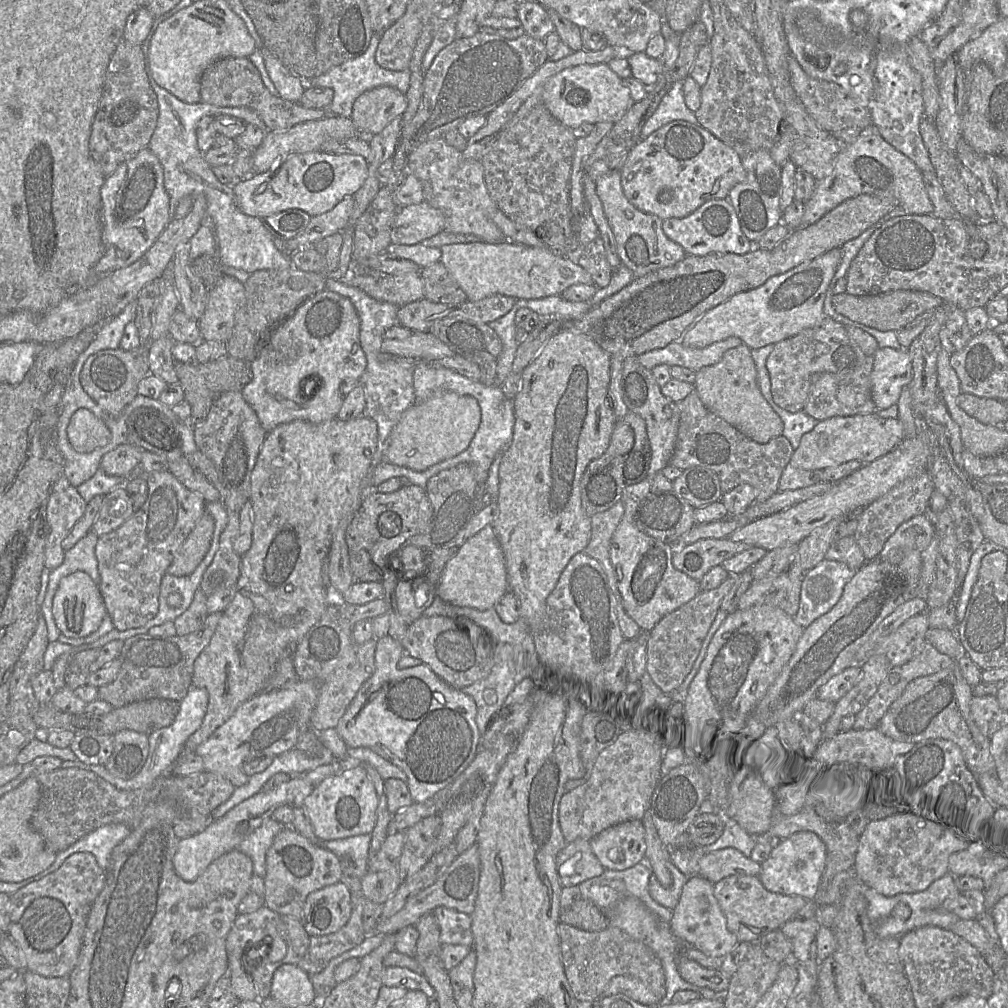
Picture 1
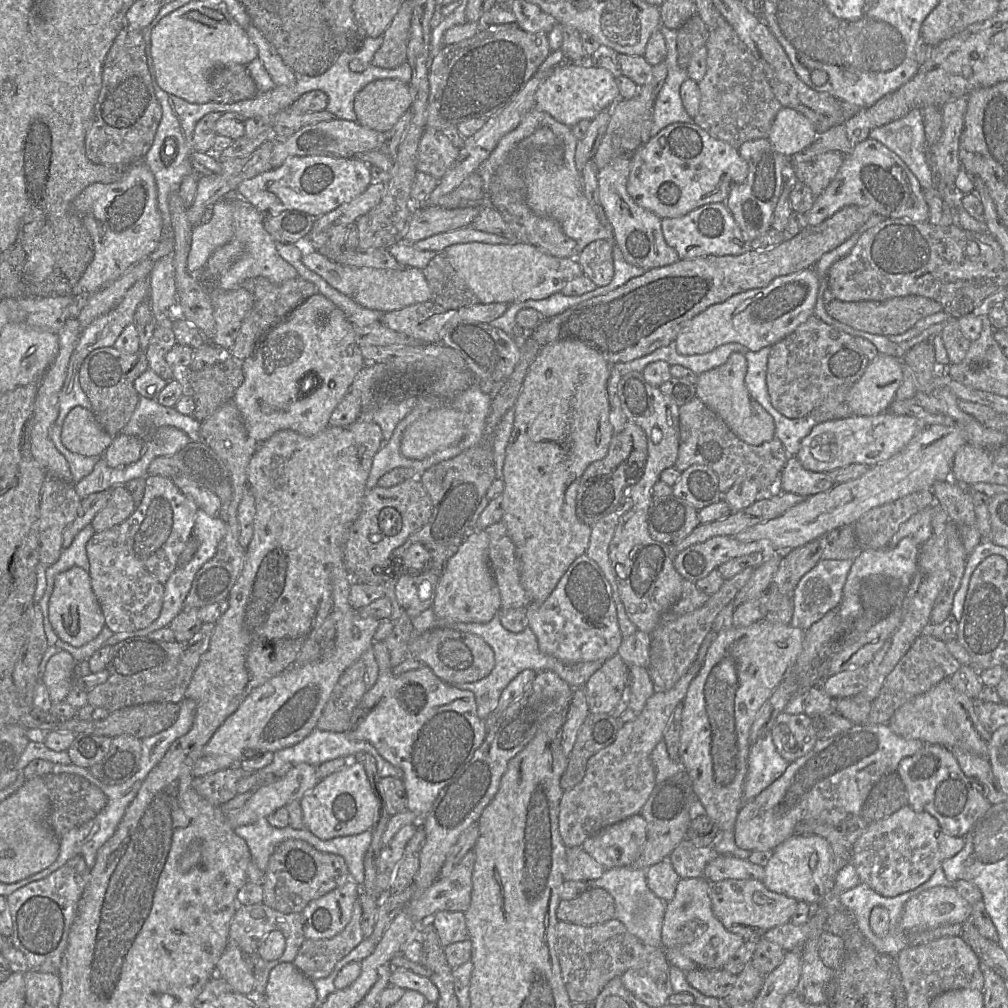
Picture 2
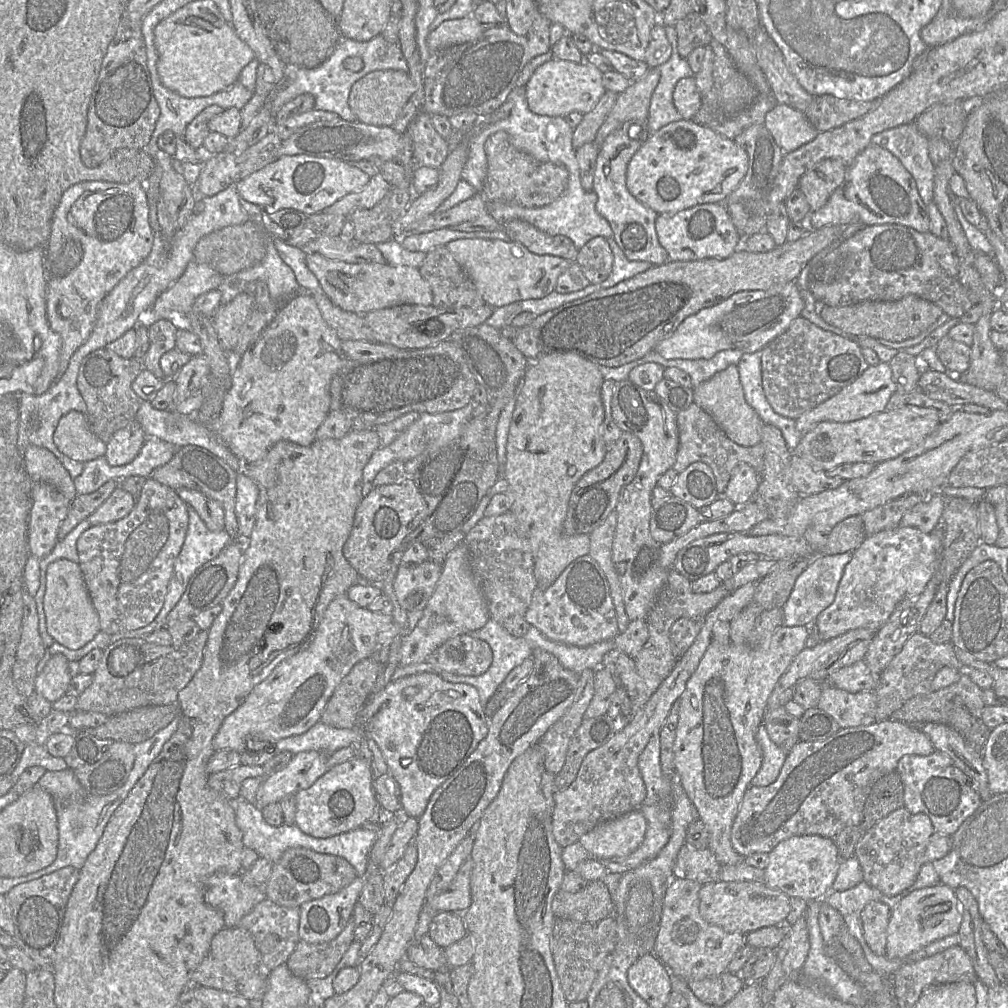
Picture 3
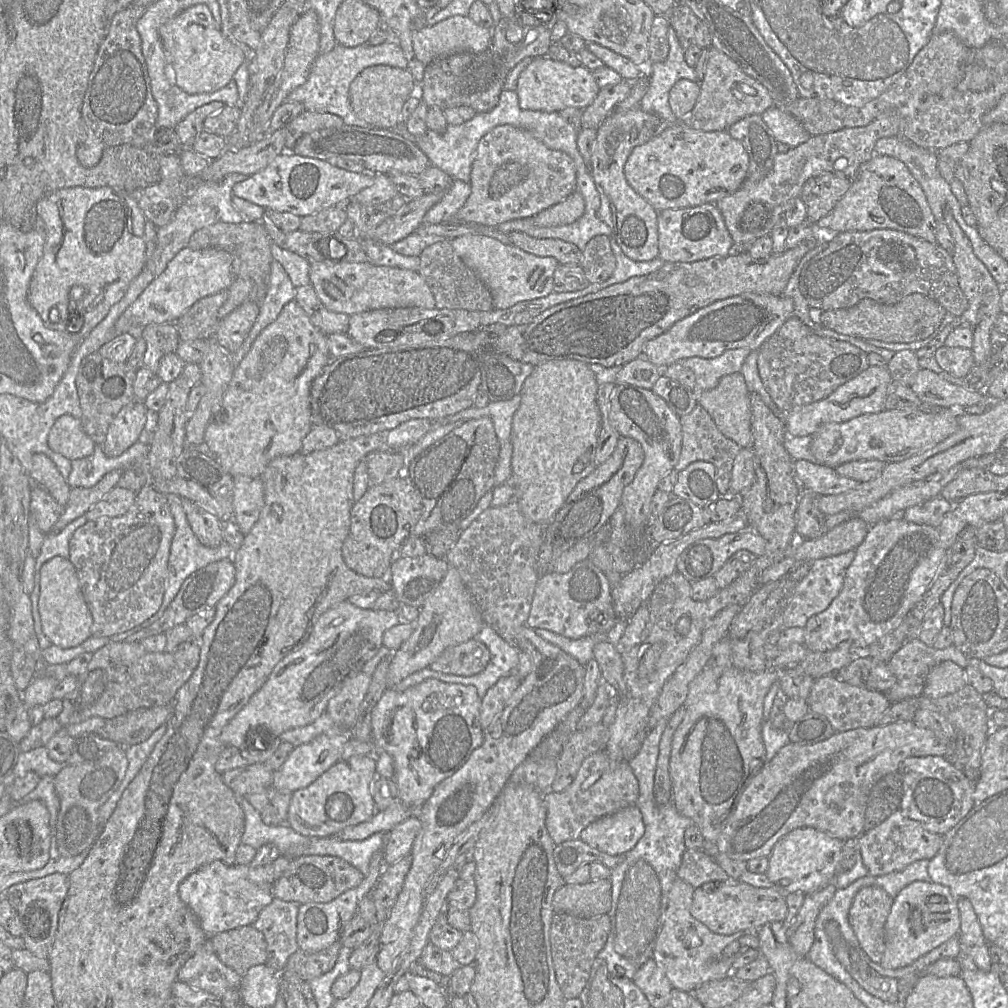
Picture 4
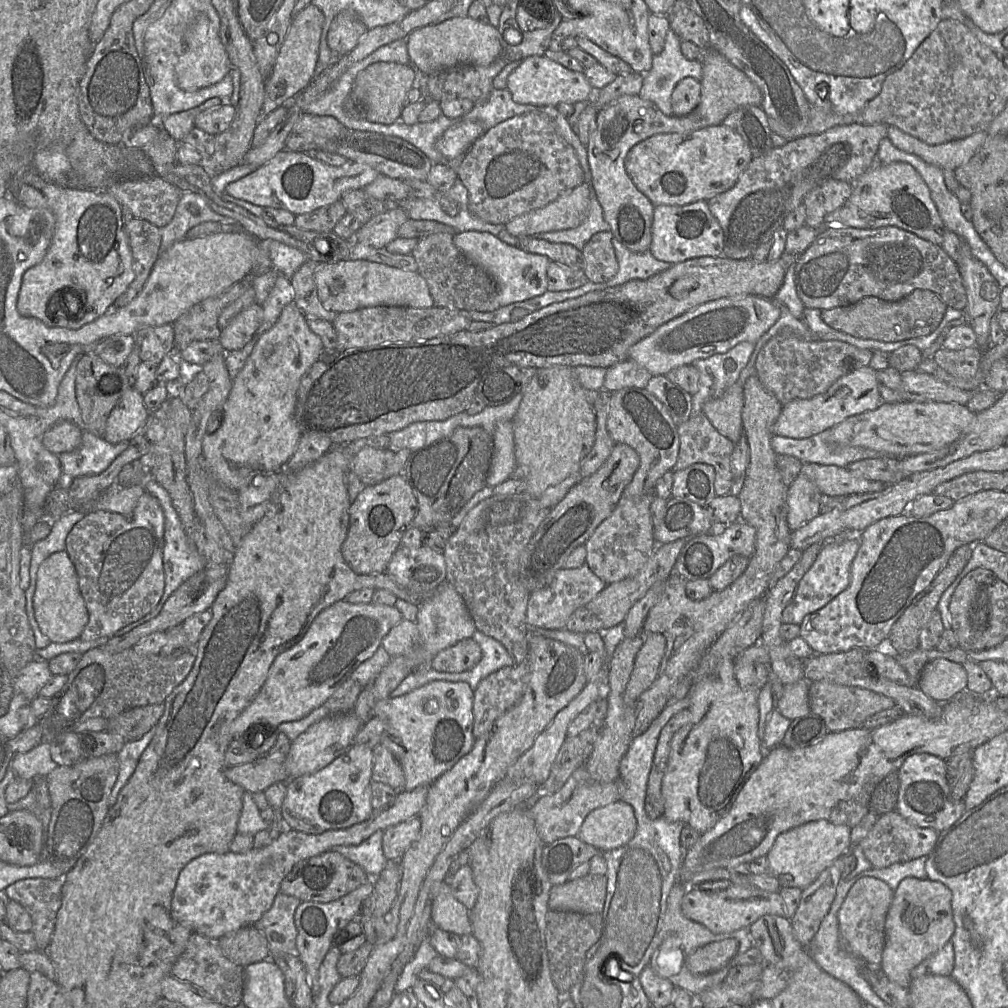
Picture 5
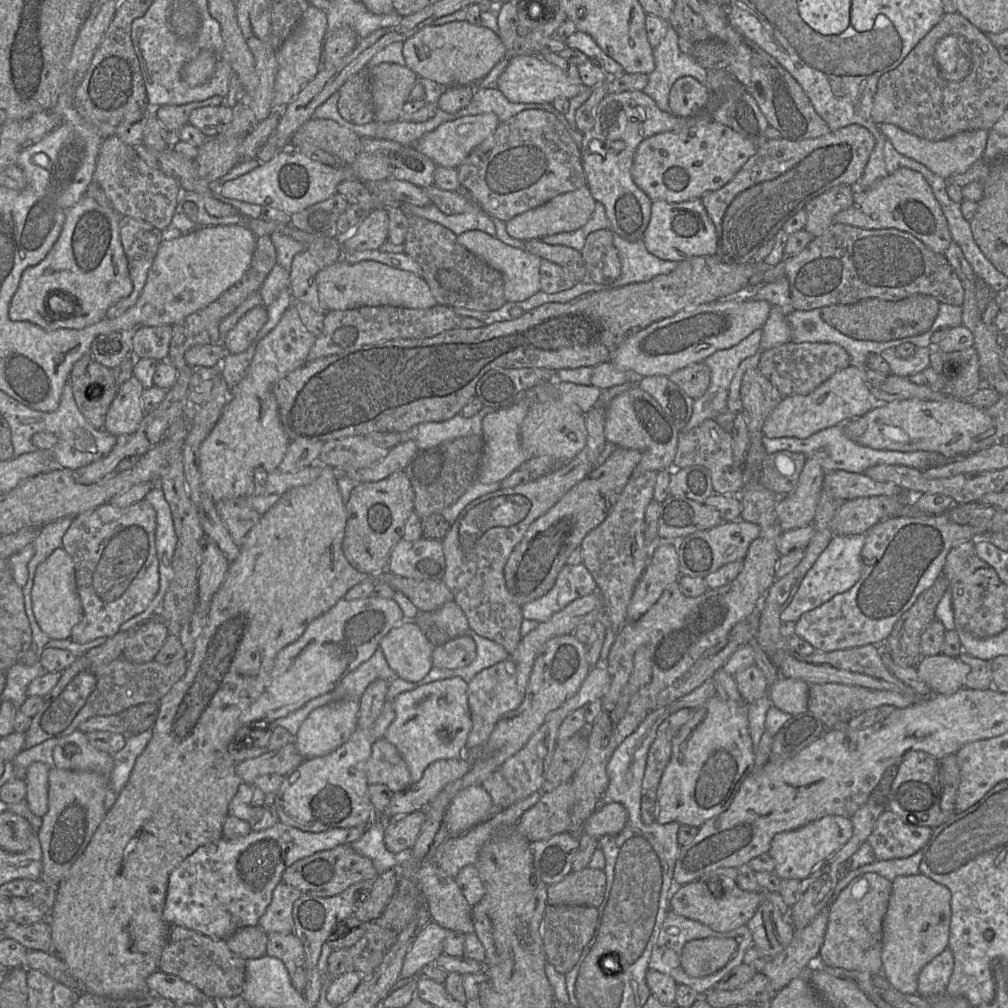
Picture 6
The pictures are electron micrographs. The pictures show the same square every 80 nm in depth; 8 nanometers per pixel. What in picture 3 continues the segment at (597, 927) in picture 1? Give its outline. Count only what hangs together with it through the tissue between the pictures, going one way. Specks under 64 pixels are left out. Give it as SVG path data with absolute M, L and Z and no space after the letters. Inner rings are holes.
M596 880L574 893L559 889L552 900L552 911L556 918L598 922L614 914L614 902L607 886Z

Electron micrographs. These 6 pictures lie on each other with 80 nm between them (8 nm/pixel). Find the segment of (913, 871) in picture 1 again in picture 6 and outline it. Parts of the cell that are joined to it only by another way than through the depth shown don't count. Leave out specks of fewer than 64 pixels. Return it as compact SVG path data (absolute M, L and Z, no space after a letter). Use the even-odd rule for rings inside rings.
M886 808L879 815L866 842L878 861L907 858L925 847L933 829L904 822Z

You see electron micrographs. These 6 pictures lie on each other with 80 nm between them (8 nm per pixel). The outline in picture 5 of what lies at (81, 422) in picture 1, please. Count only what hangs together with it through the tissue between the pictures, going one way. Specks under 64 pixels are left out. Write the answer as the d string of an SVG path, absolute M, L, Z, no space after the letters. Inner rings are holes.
M63 420L44 433L42 443L57 455L72 452L82 443L82 430L73 422Z

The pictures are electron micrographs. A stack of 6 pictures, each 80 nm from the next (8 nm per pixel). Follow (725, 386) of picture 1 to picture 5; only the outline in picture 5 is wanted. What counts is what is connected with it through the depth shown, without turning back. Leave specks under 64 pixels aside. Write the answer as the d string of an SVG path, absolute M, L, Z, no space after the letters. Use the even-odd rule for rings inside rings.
M735 382L721 397L707 401L702 413L716 430L734 444L743 435L744 387Z

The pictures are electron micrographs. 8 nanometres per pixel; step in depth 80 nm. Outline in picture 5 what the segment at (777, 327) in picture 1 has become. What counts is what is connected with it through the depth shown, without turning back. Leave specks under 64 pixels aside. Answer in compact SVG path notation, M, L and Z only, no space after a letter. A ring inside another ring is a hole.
M739 296L709 301L658 327L653 333L632 345L627 359L644 367L652 376L691 365L698 359L726 353L741 342L756 343L778 320L780 305L774 299Z

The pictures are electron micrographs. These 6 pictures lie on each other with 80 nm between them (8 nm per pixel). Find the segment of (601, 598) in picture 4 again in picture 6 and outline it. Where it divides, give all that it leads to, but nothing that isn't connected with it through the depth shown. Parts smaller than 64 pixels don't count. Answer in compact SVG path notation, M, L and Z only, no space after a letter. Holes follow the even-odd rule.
M566 564L546 594L522 606L523 618L545 622L572 601L593 592L597 592L597 584L585 565Z

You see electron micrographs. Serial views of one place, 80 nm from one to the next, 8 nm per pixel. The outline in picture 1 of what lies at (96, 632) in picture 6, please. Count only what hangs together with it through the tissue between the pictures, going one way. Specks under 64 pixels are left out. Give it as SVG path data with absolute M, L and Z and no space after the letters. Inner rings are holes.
M169 470L144 476L148 487L144 505L119 528L100 536L95 547L100 575L99 591L107 614L114 628L119 631L140 628L156 616L159 609L162 578L180 547L205 512L207 504L199 493L188 490Z

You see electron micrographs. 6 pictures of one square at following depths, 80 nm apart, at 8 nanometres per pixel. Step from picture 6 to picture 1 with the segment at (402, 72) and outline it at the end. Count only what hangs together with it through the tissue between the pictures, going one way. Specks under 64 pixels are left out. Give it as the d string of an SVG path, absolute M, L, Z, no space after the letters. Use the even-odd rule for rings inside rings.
M381 86L364 92L356 99L351 118L362 136L372 137L382 132L394 119L403 116L407 108L406 94L393 87Z

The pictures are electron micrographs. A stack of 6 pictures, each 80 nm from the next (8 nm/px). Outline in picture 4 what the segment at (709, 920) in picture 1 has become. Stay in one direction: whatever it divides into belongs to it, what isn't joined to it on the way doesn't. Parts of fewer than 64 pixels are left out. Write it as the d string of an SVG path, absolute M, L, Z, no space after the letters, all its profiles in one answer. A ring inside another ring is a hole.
M676 878L667 894L660 933L652 958L663 969L674 989L692 993L703 983L723 979L732 973L734 960L750 947L741 946L735 955L723 957L722 951L731 942L738 940L745 932L722 935L712 932L691 915L690 908L695 888Z

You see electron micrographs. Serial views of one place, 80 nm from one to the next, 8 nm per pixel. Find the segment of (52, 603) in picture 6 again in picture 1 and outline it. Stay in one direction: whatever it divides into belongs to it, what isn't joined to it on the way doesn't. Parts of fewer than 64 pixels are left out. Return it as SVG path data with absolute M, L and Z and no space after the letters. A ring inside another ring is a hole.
M77 571L60 580L53 600L53 616L61 634L68 638L86 637L99 628L106 613L99 587L87 573Z

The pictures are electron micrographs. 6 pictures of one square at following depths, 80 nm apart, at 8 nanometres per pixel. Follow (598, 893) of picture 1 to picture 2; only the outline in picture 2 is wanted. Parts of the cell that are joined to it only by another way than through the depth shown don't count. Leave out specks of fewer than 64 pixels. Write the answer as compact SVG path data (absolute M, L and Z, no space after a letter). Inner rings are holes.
M616 867L606 869L601 877L586 882L588 887L602 888L612 896L615 904L615 918L623 923L631 934L649 946L662 947L662 925L667 902L649 889L646 874L647 869Z

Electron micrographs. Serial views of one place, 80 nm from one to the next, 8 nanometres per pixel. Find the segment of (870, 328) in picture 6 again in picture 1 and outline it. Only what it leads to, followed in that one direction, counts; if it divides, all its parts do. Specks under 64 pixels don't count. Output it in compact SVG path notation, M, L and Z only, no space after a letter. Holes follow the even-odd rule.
M897 290L877 295L855 296L847 293L834 295L835 311L848 319L879 331L895 331L906 327L920 314L935 310L943 304L941 298L921 291Z

